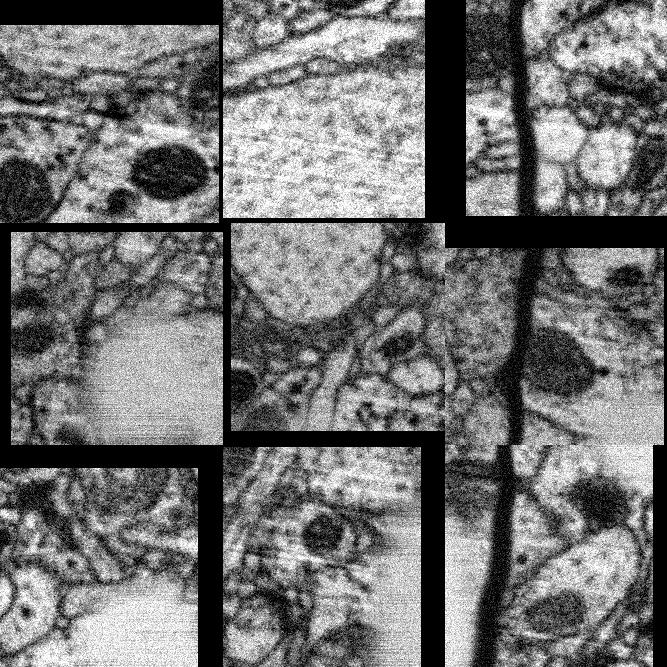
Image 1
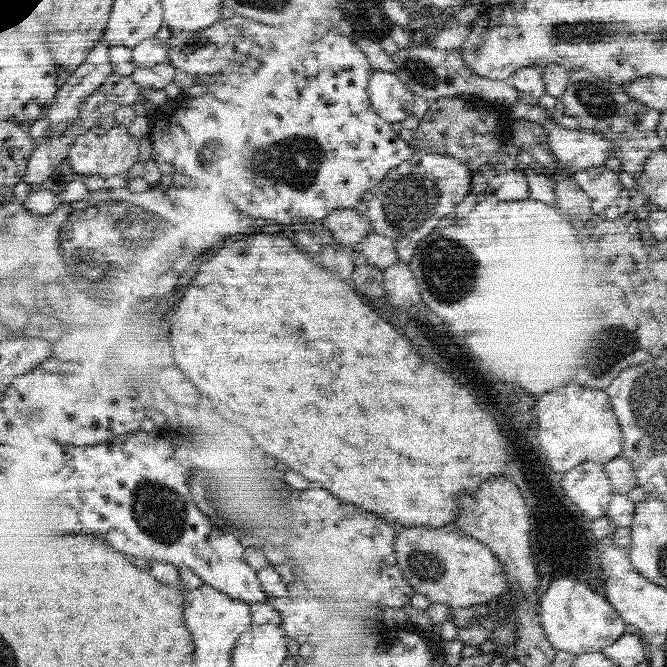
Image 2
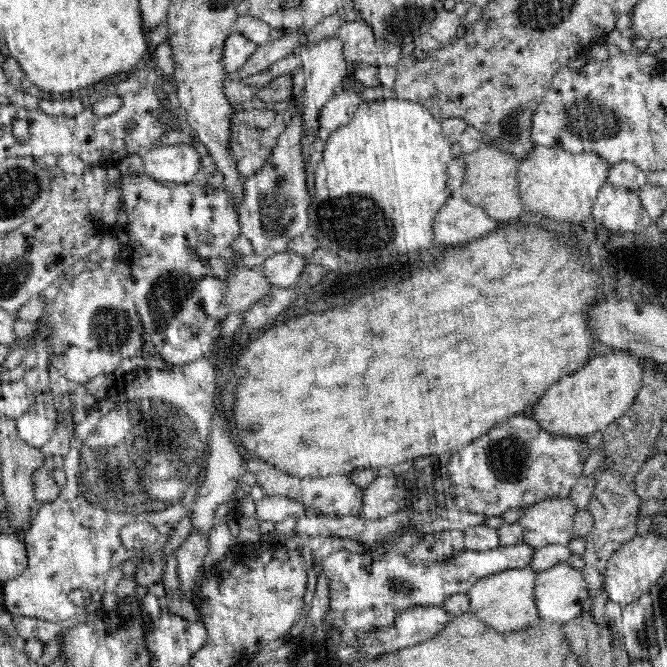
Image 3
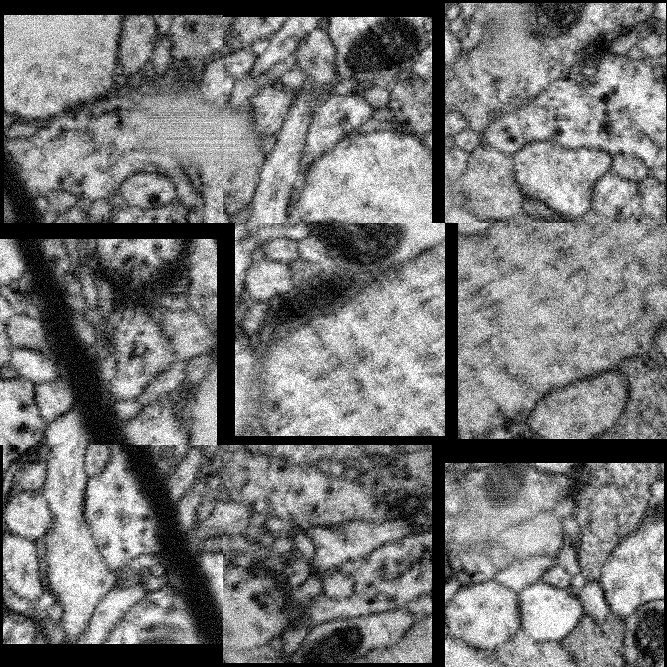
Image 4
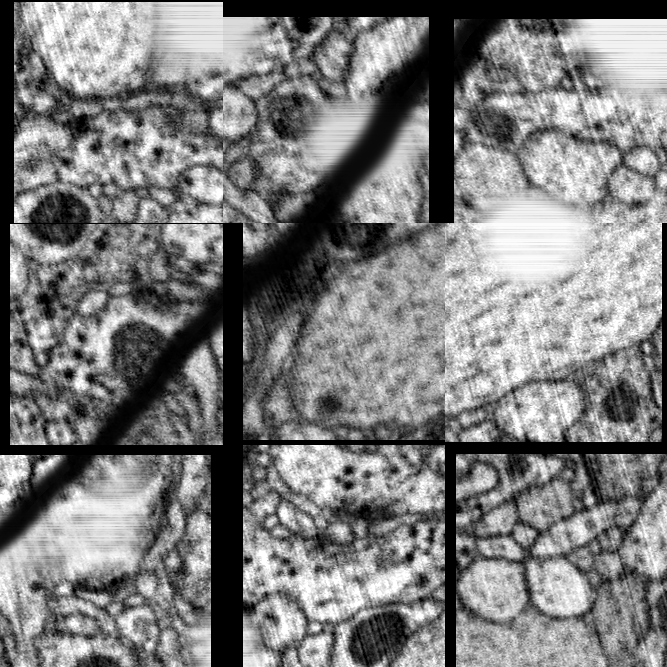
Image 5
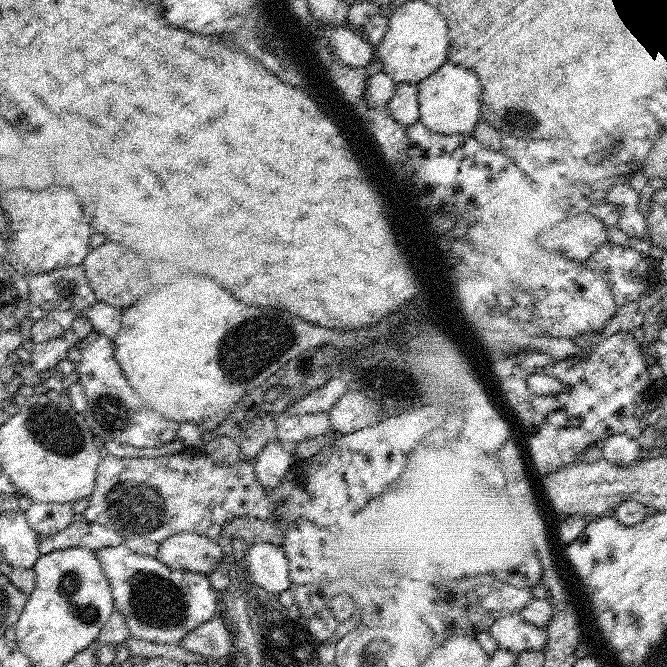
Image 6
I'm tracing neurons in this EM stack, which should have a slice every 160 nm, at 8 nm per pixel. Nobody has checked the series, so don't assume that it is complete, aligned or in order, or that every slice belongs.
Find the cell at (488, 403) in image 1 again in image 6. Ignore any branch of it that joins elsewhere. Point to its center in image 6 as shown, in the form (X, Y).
(119, 276)

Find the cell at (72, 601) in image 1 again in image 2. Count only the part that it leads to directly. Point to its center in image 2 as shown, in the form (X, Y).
(11, 315)

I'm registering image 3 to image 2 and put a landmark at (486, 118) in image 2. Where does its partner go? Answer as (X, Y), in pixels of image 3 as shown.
(248, 97)

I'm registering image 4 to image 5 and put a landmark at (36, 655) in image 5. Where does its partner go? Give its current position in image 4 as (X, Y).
(92, 625)

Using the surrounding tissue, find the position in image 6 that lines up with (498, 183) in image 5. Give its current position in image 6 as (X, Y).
(117, 268)

